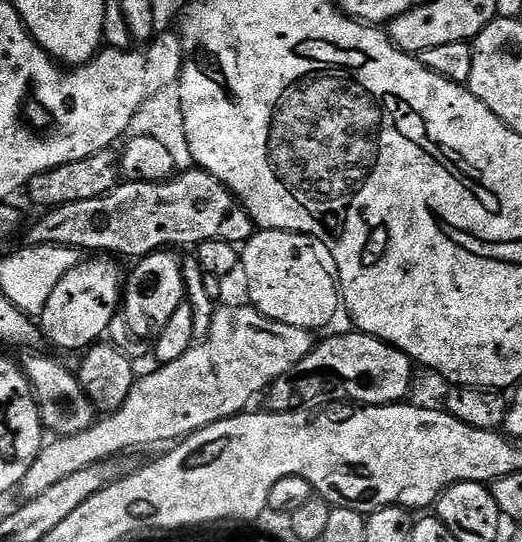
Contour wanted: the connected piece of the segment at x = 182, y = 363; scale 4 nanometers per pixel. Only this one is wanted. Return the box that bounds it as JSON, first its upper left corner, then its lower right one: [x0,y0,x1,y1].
[18,305,314,501]

